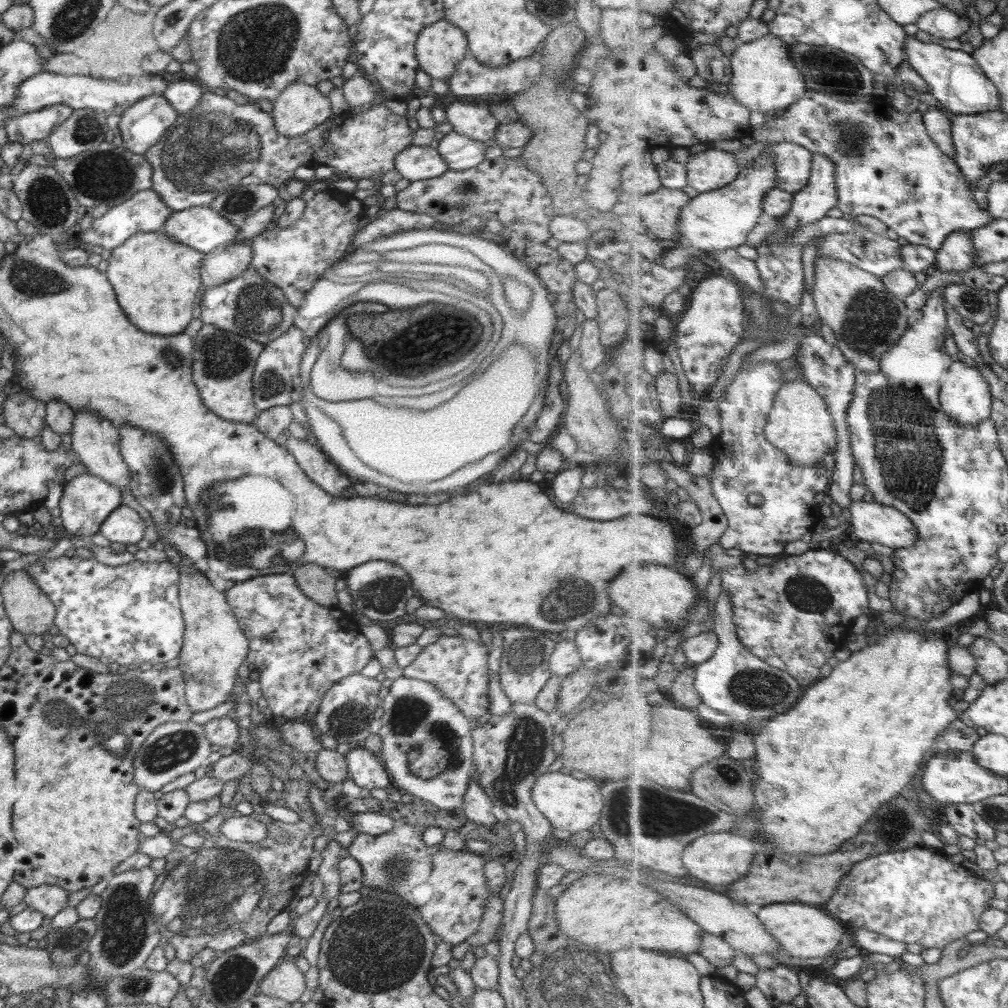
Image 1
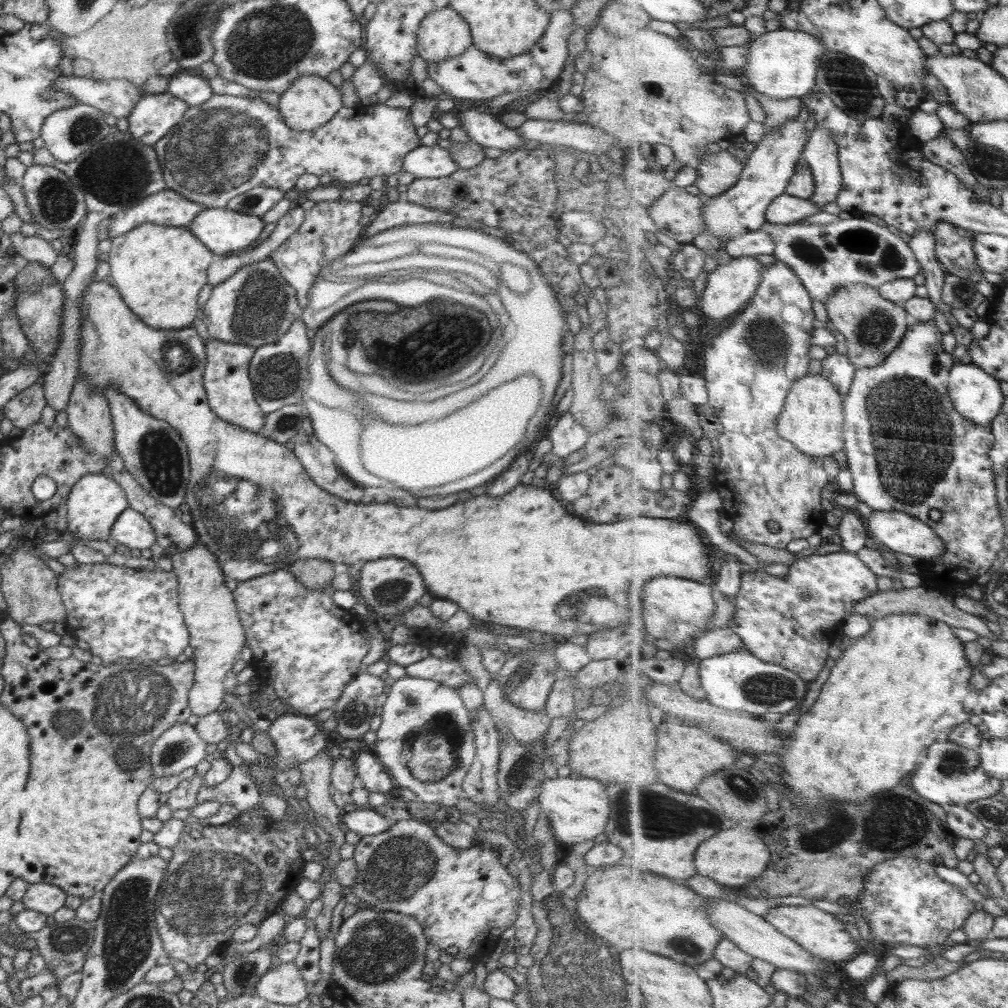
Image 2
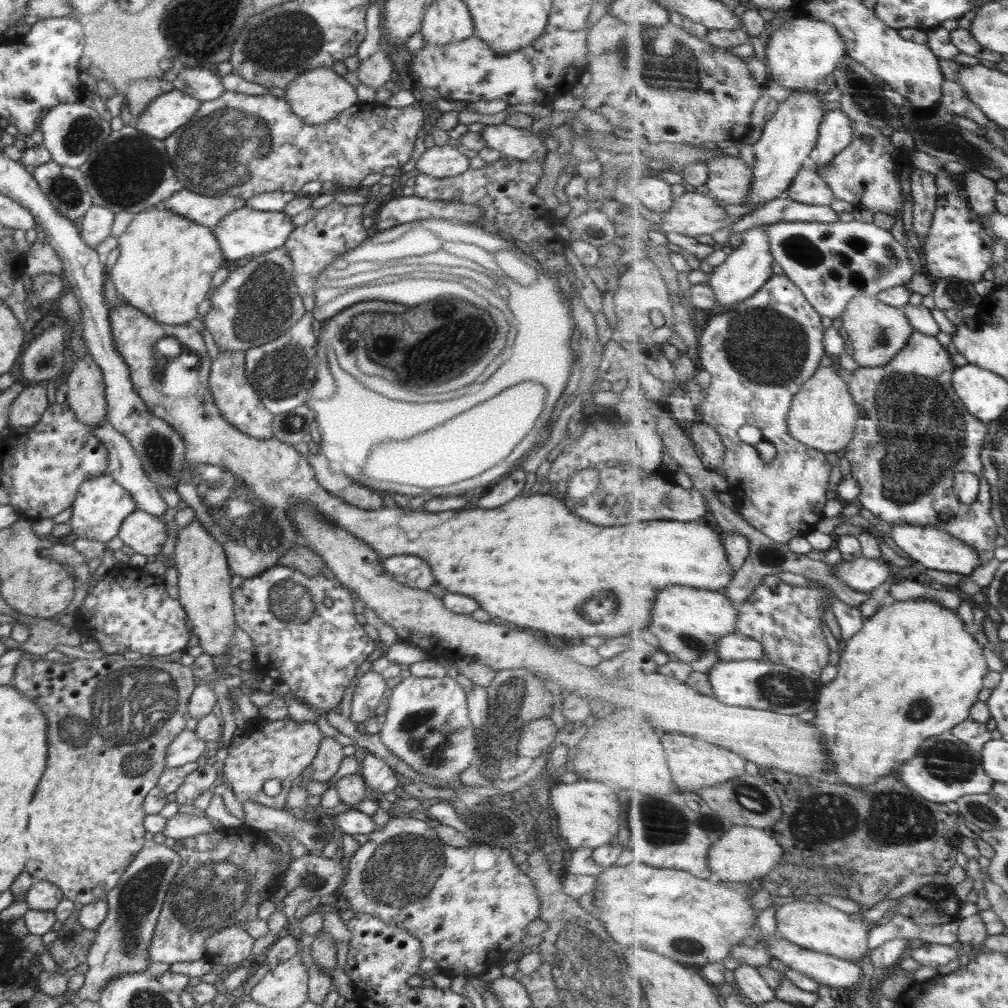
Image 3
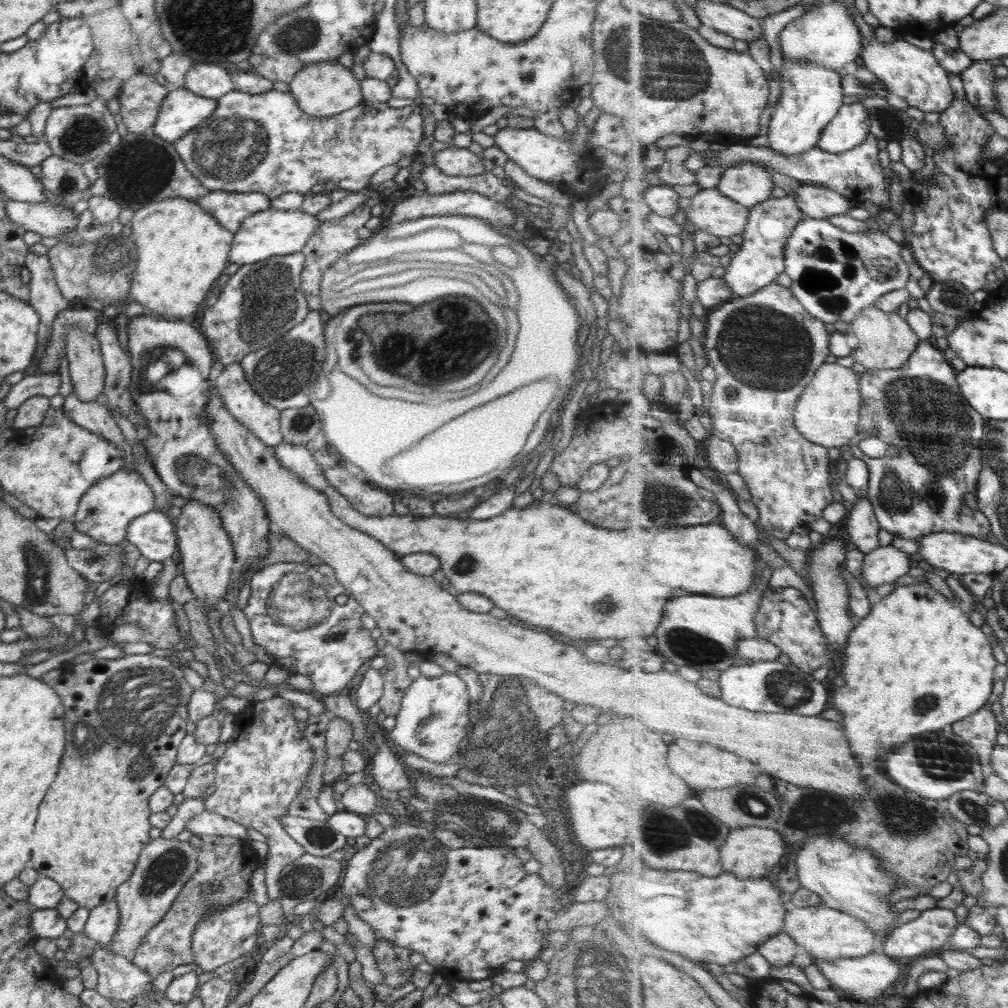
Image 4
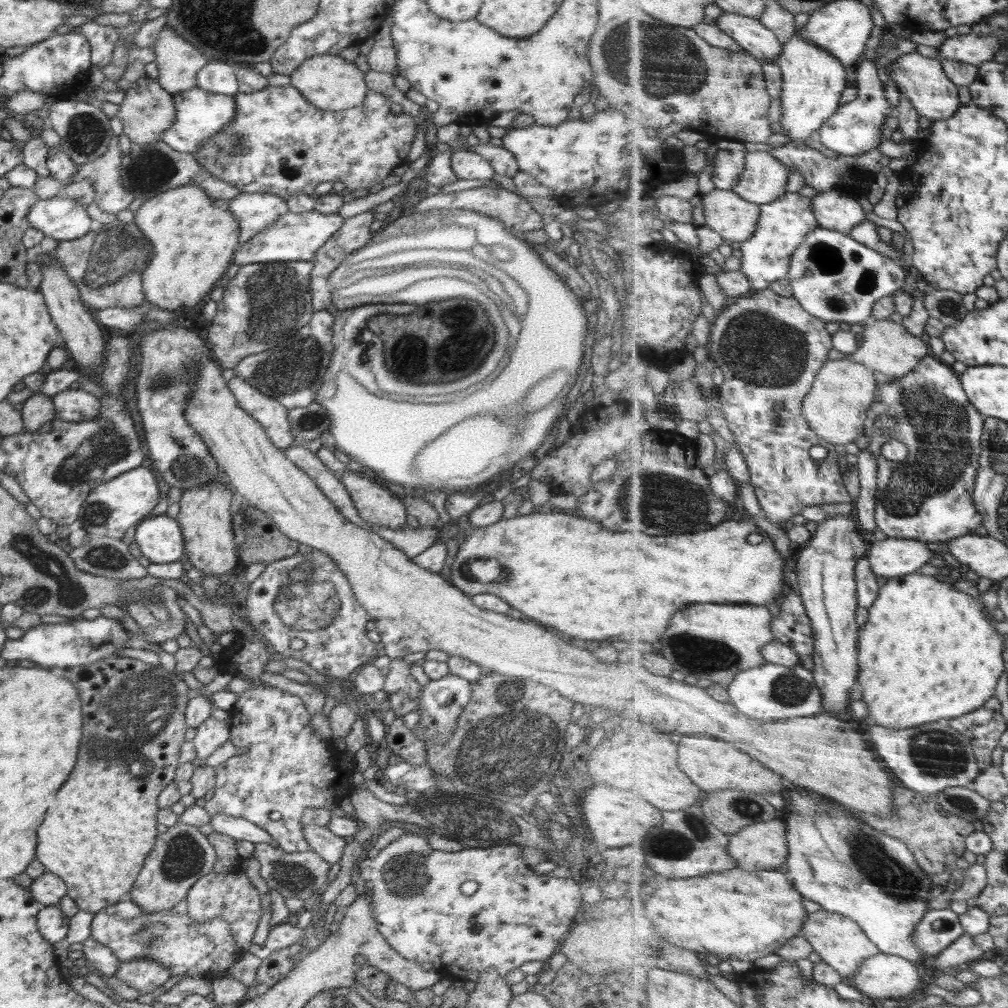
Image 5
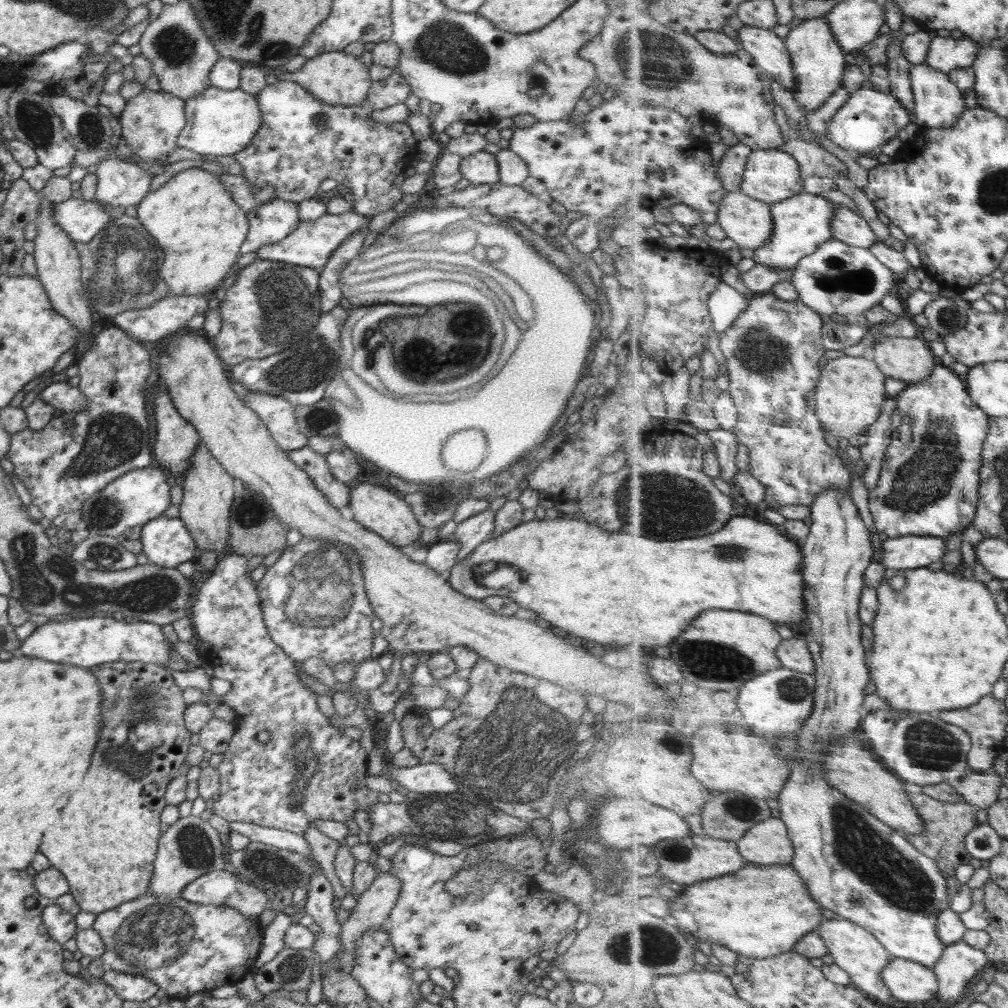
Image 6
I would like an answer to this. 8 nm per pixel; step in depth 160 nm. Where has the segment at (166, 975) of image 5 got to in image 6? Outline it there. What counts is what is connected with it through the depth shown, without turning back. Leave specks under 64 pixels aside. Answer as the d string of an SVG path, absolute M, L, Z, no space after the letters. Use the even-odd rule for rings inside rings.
M109 968L104 972L102 979L124 1001L144 1002L148 998L152 998L159 990L152 980L148 980L144 976L124 974L124 972L114 971Z

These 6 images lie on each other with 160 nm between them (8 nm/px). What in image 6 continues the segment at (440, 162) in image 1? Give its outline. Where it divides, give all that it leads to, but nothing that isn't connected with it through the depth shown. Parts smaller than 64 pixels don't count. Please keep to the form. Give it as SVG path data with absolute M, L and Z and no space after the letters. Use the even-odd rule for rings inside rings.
M484 150L463 158L459 169L461 176L469 180L472 185L496 184L500 181L495 155Z

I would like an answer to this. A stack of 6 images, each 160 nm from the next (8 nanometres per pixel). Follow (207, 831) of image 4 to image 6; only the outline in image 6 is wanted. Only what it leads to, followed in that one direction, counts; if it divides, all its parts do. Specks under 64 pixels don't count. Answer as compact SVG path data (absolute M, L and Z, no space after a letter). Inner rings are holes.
M229 822L229 830L244 834L244 836L248 836L254 842L261 842L262 844L303 854L313 863L317 864L315 858L313 858L310 845L302 834L294 834L293 832L263 827L247 822Z

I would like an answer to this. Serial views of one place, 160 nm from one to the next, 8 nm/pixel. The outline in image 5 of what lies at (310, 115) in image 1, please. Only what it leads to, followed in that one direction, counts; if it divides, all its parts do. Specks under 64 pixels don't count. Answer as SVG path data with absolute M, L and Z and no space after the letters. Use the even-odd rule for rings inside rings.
M314 55L304 60L290 74L291 86L316 108L324 111L340 111L361 105L367 94L365 74L354 61L350 62L340 55Z

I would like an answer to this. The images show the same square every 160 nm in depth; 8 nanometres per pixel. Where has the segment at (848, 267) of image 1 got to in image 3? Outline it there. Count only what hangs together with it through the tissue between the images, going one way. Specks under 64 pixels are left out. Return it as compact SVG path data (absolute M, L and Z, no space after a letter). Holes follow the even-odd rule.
M860 295L841 316L846 333L853 341L853 358L861 367L884 367L903 351L915 335L916 327L903 307L886 304L878 297Z

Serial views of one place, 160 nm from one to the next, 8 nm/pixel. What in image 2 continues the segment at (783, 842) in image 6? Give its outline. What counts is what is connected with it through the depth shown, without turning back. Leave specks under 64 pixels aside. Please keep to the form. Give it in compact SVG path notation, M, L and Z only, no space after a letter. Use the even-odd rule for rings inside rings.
M739 824L732 830L726 830L714 835L699 848L695 863L699 874L704 875L730 888L739 888L751 882L766 871L772 860L770 848L760 840L754 828Z

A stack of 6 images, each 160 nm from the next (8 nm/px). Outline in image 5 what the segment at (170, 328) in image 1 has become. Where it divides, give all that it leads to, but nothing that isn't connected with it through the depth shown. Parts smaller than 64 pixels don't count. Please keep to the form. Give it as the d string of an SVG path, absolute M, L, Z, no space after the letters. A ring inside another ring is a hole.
M187 184L149 198L135 212L133 224L140 228L150 244L154 240L148 266L141 272L145 300L153 303L153 306L184 315L215 288L214 284L232 263L233 254L240 243L240 224L226 206L214 207L210 200L214 198L210 198L197 184Z

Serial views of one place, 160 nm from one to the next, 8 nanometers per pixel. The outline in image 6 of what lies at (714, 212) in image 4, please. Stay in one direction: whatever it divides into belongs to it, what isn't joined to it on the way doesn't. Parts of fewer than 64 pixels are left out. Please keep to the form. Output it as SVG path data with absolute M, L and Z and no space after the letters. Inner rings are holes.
M730 191L719 212L720 223L733 245L757 249L772 242L776 236L774 209L744 191Z

